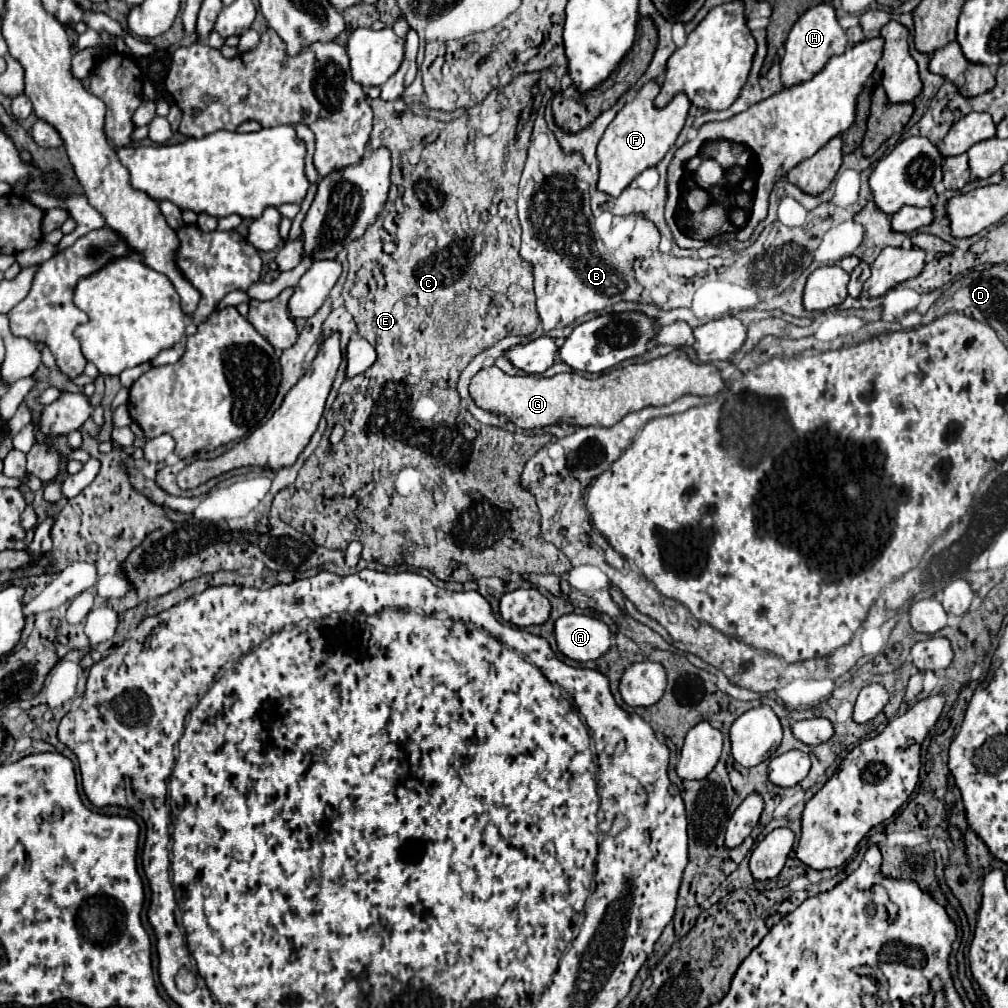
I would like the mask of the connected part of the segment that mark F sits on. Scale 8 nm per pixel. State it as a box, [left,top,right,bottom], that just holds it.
[598,81,690,197]

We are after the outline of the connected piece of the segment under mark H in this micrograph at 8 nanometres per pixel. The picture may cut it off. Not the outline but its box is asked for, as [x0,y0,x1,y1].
[780,3,848,87]

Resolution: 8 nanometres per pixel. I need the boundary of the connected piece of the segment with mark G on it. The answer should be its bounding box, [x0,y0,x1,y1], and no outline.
[470,349,724,429]

